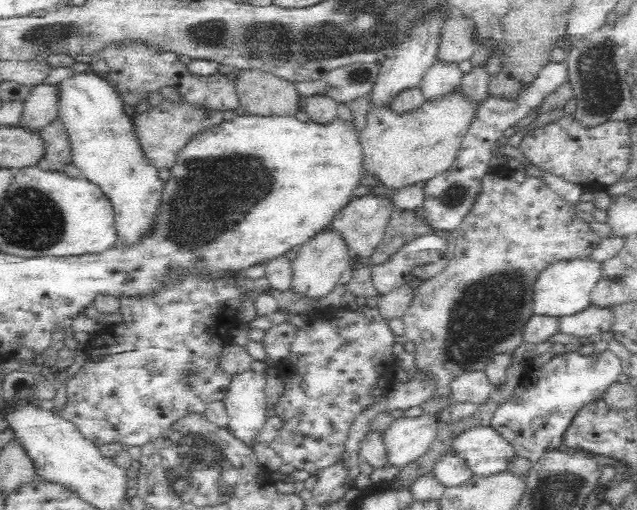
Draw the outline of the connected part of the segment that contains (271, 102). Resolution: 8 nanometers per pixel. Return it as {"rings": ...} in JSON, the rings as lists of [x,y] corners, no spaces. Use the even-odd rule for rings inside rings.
{"rings":[[[241,70],[235,85],[240,105],[248,114],[295,117],[302,109],[304,96],[296,84],[271,72]]]}

